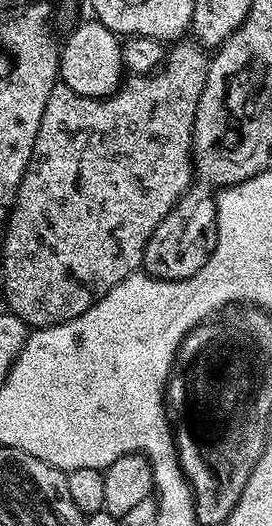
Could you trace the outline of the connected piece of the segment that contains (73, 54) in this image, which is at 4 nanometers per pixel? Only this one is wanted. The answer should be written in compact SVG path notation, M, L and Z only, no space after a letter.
M84 22L73 28L68 39L63 39L60 47L59 81L63 85L65 82L68 85L65 87L71 93L80 94L84 98L107 98L121 89L125 74L121 39L100 22Z

